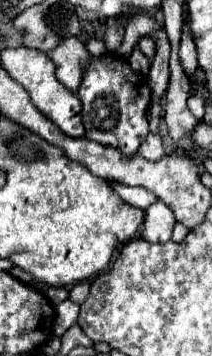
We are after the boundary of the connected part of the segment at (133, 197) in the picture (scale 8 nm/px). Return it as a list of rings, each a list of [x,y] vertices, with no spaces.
[[[106,179],[110,183],[110,187],[114,189],[114,193],[122,195],[122,199],[126,203],[130,203],[132,207],[140,207],[140,209],[146,209],[148,205],[152,205],[156,201],[156,195],[146,191],[144,187],[130,187],[130,185],[124,185],[120,181],[114,181],[114,179]]]

